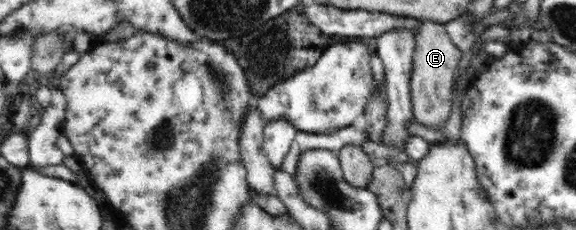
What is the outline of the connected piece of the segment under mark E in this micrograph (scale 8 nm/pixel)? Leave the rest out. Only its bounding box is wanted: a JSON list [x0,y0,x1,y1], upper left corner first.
[410,20,461,128]

